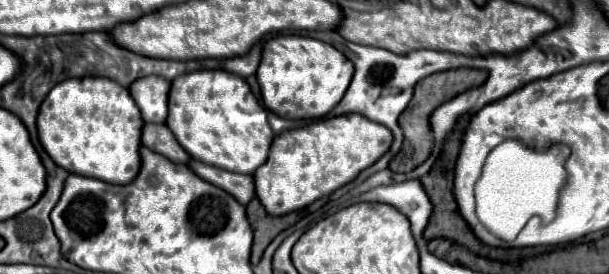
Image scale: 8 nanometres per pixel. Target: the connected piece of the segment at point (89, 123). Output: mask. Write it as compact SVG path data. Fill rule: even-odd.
M72 78L54 86L40 106L38 136L50 158L80 176L128 184L140 172L142 114L130 90L108 78Z

